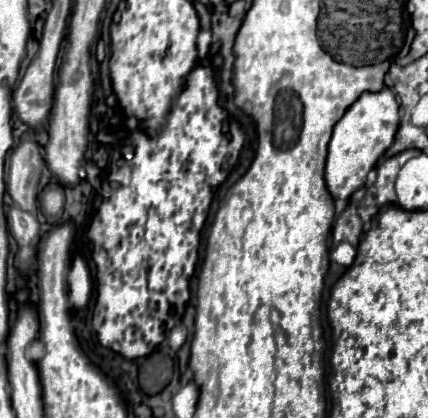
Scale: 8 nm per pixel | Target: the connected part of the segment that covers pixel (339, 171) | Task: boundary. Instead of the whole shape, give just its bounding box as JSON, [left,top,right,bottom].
[326,86,398,200]

